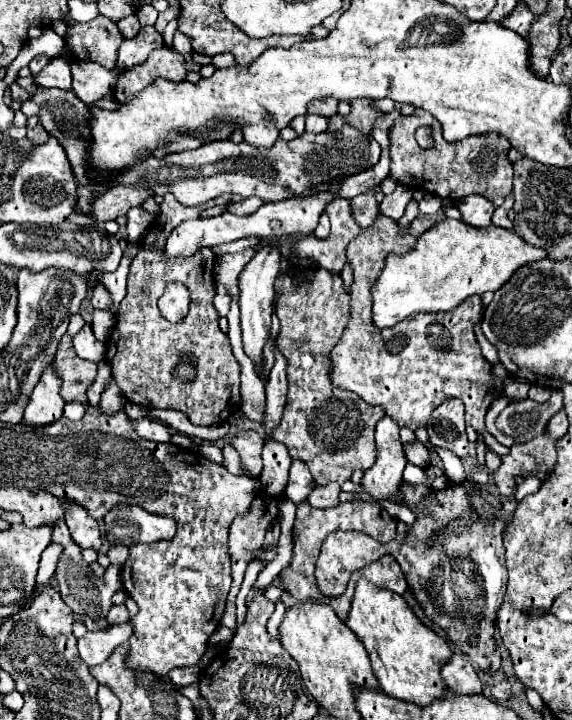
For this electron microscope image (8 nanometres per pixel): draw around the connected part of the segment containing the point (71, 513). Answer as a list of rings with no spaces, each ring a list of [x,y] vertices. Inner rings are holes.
[[[61,500],[63,510],[65,510],[65,522],[71,530],[73,540],[81,546],[81,548],[93,548],[99,552],[101,548],[101,532],[97,522],[89,516],[89,512],[73,502],[73,500]]]

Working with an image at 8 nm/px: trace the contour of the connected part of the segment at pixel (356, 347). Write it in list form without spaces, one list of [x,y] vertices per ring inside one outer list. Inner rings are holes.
[[[381,214],[347,246],[347,260],[355,272],[355,282],[351,286],[351,320],[329,354],[331,382],[337,388],[355,392],[367,404],[383,406],[387,416],[391,416],[399,426],[407,426],[411,430],[425,426],[431,410],[443,404],[443,400],[461,398],[465,404],[467,424],[483,432],[485,444],[503,456],[510,452],[510,448],[501,446],[485,432],[485,412],[495,398],[503,396],[503,386],[501,380],[491,376],[491,364],[481,356],[481,348],[475,340],[473,326],[481,318],[481,298],[469,296],[451,312],[415,314],[393,328],[383,330],[377,330],[367,314],[369,302],[373,300],[371,288],[383,270],[385,258],[389,254],[409,252],[409,246],[415,246],[417,238],[433,226],[435,220],[417,216],[407,236],[395,236],[395,222]]]

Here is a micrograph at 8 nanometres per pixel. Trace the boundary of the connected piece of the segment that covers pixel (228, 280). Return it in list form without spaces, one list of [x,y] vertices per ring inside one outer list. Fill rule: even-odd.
[[[247,248],[237,254],[223,254],[215,258],[215,270],[213,270],[215,282],[223,284],[233,298],[239,298],[239,288],[235,288],[235,280],[243,270],[243,264],[247,264],[251,256],[253,256],[253,250]]]

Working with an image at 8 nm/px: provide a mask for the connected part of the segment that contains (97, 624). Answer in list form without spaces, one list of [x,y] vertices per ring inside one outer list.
[[[73,544],[69,548],[65,548],[65,554],[63,558],[59,560],[57,564],[57,572],[55,572],[57,580],[59,580],[59,588],[61,588],[61,596],[67,600],[67,606],[83,618],[83,624],[87,626],[87,630],[95,632],[95,630],[105,630],[109,628],[109,622],[107,622],[107,612],[111,608],[111,596],[123,588],[123,582],[121,582],[121,576],[119,576],[119,566],[115,564],[109,564],[105,568],[105,574],[99,578],[95,576],[89,566],[83,562],[81,558],[81,548],[75,546],[73,550]]]

